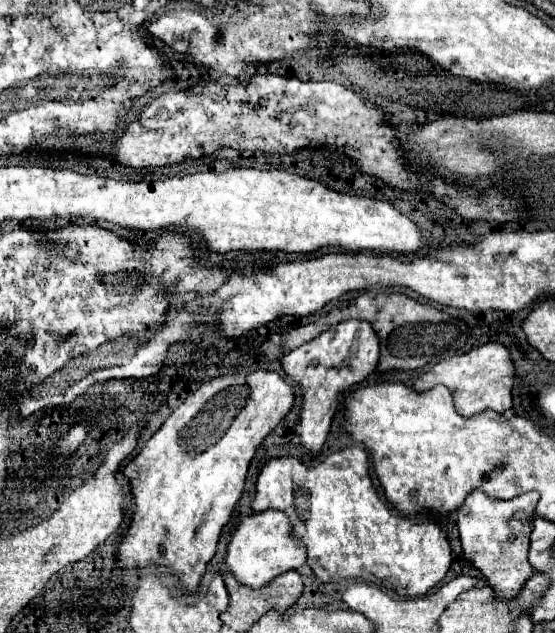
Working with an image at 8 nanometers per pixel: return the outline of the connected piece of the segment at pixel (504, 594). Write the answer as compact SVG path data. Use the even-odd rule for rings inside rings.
M472 492L460 506L458 528L464 556L486 576L490 588L498 594L498 598L516 598L526 580L534 574L534 568L528 562L528 546L530 546L530 524L534 520L534 510L538 504L538 492L526 492L516 496L514 500L498 502L488 498L482 492Z

